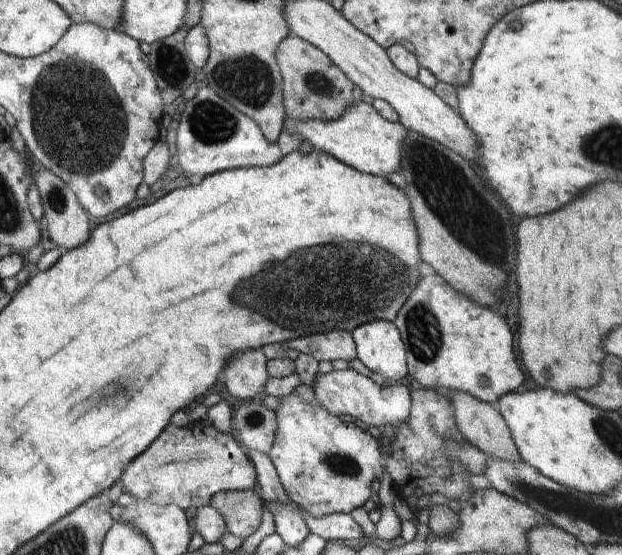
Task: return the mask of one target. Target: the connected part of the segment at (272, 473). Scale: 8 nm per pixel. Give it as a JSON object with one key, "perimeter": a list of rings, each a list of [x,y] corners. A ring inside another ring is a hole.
{"perimeter":[[[245,447],[246,455],[252,460],[257,473],[257,491],[264,503],[282,502],[294,504],[280,483],[279,475],[268,454]]]}

